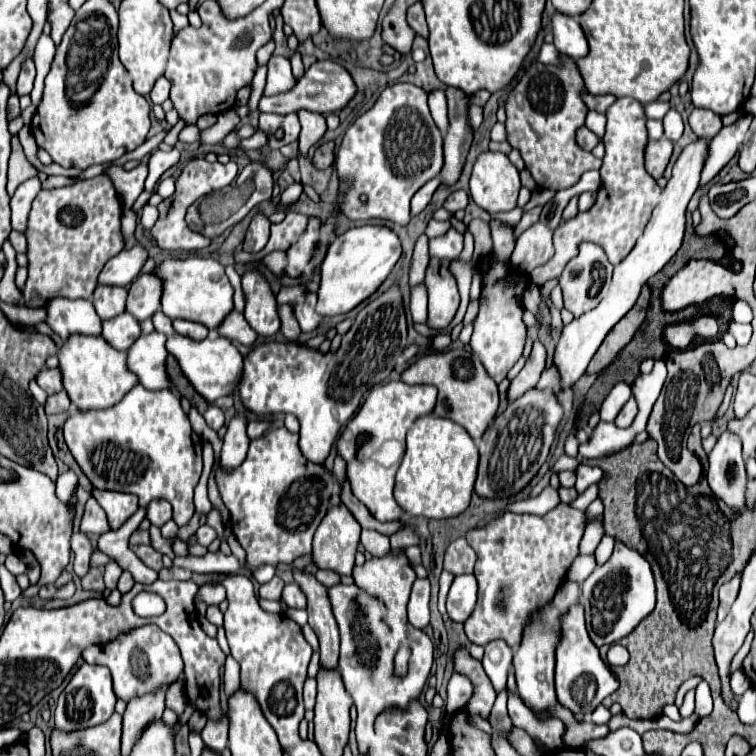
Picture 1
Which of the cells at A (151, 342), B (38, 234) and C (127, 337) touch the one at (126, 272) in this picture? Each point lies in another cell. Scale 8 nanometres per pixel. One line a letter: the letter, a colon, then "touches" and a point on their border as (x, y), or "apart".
A: apart
B: touches (105, 264)
C: apart

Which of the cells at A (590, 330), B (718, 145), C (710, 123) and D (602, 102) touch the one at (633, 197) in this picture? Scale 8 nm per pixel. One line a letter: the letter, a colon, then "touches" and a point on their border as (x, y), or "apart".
A: touches (643, 229)
B: apart
C: apart
D: touches (610, 106)

